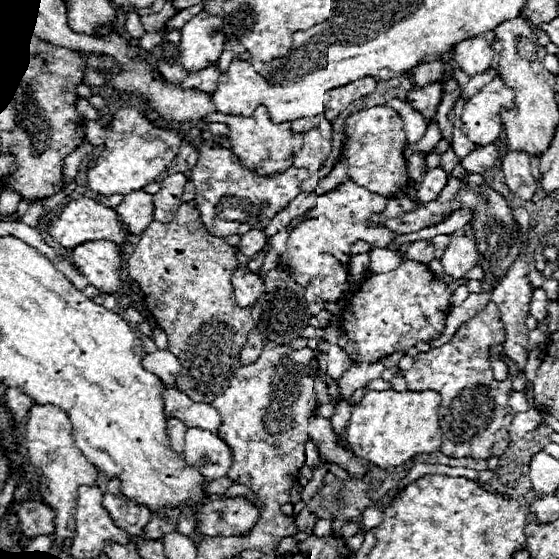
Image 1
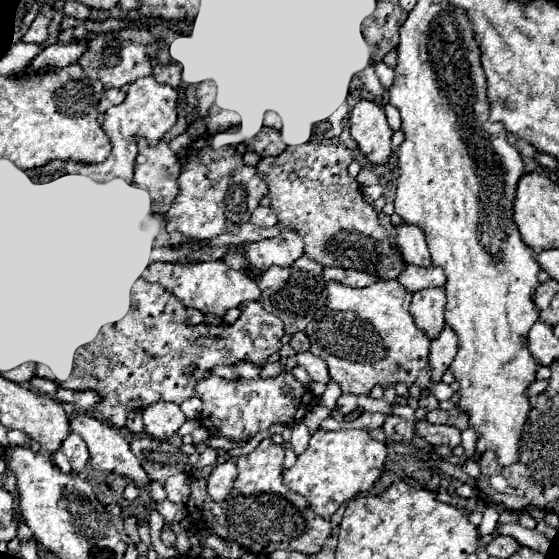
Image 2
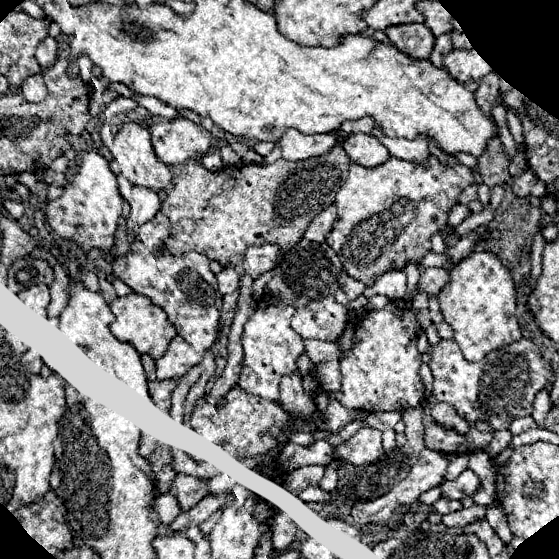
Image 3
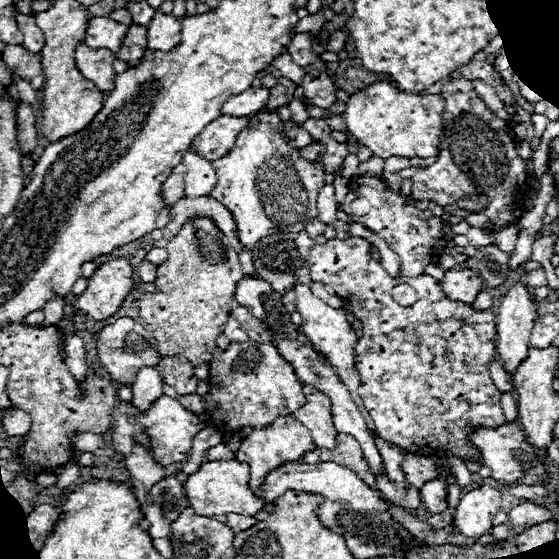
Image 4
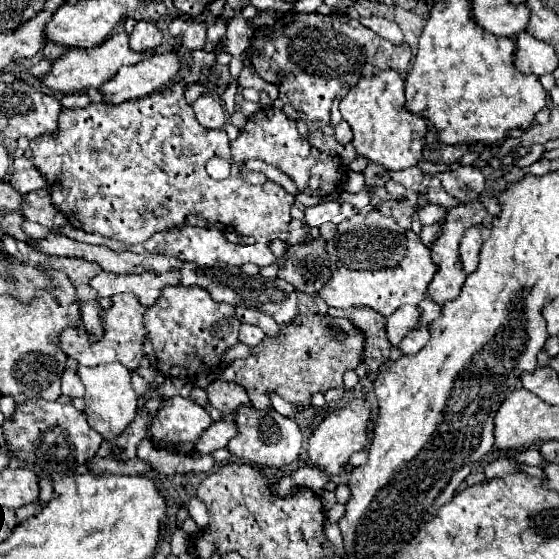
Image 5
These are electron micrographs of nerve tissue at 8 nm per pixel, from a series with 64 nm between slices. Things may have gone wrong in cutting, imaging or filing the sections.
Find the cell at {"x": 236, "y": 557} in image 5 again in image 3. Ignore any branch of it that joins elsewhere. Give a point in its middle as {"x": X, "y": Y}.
{"x": 33, "y": 88}

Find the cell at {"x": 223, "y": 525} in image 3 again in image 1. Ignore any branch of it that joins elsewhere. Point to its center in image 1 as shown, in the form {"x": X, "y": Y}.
{"x": 481, "y": 122}

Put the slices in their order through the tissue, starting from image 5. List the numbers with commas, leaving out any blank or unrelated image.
5, 4, 2, 3, 1

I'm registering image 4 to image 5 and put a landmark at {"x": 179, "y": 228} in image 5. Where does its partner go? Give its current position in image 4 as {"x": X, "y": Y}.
{"x": 358, "y": 349}

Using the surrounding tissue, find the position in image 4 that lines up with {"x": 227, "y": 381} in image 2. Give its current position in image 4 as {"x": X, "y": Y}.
{"x": 391, "y": 259}

